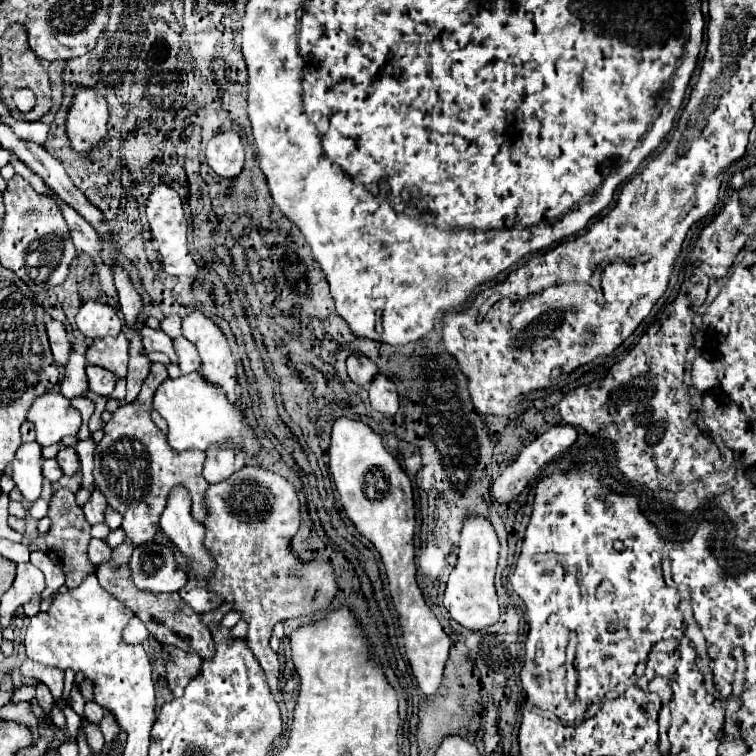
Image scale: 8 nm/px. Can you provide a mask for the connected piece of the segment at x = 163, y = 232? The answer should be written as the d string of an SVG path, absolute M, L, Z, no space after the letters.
M168 184L154 186L152 194L148 196L146 216L148 216L152 238L158 242L158 254L162 256L164 272L168 272L172 276L186 276L186 278L194 280L198 276L198 272L200 272L200 266L194 262L194 258L190 256L190 250L186 246L186 230L188 230L188 226L186 226L186 214L184 214L180 194Z

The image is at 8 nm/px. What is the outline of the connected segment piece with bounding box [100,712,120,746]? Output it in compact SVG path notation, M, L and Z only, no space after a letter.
M106 712L106 716L104 716L104 720L100 722L100 730L102 730L102 734L104 734L104 738L106 738L106 744L108 744L108 746L110 746L110 744L112 744L112 740L116 740L116 738L118 738L118 734L120 734L120 728L116 726L116 722L114 722L112 714L108 714L108 712Z

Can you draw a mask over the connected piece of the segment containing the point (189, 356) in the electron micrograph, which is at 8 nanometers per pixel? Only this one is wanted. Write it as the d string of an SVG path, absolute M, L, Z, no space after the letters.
M184 336L174 340L174 348L178 354L178 366L182 370L182 374L190 374L190 372L198 372L202 362L198 356L196 346L192 346L192 342L188 342Z

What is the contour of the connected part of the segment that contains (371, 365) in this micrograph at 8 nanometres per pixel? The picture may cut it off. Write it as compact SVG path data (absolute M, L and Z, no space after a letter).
M350 354L346 360L346 366L348 366L350 380L356 384L368 384L374 378L374 374L378 372L376 362L364 354Z

